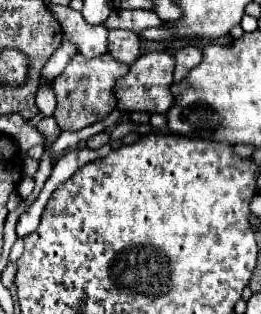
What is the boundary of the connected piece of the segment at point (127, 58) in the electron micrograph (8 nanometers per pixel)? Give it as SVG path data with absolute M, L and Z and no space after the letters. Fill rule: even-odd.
M110 29L108 31L108 53L116 61L124 65L132 65L140 55L138 35L126 29Z

